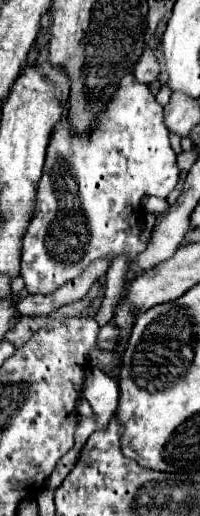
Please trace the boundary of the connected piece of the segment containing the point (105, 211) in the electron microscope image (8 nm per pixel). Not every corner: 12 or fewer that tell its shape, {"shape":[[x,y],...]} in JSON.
{"shape":[[149,86],[89,140],[65,118],[23,236],[29,294],[135,258],[141,198],[179,182]]}

